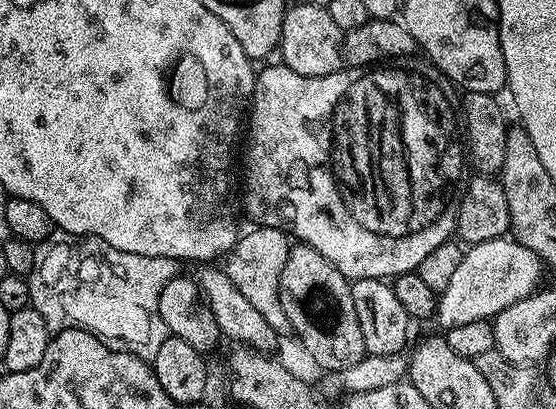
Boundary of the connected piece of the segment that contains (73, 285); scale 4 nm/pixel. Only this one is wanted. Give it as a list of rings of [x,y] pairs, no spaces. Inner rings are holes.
[[[55,232],[35,247],[35,267],[27,278],[31,306],[45,315],[47,329],[52,332],[88,330],[90,334],[97,334],[104,340],[118,344],[128,354],[135,354],[144,360],[154,360],[161,344],[165,344],[169,337],[165,320],[161,320],[159,315],[159,293],[170,278],[176,277],[175,266],[177,262],[173,258],[121,252],[102,238]]]

